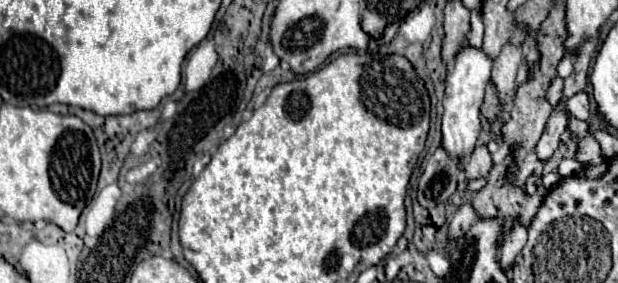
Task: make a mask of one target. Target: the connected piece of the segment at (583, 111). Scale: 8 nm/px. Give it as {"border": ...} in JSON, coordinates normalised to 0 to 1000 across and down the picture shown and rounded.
{"border":[[[937,325],[930,332],[927,346],[921,346],[917,360],[917,389],[934,417],[934,424],[943,424],[943,431],[953,431],[956,417],[956,382],[953,382],[953,339],[947,325]]]}

